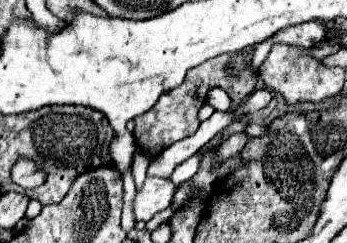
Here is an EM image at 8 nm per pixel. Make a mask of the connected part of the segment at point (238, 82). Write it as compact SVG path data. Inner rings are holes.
M218 56L218 58L206 60L206 62L202 62L200 66L188 70L186 80L184 80L178 88L174 88L174 90L166 92L164 96L160 96L158 102L156 102L148 112L136 116L136 118L134 118L134 122L136 122L136 128L134 128L136 144L138 144L140 148L150 150L152 154L160 154L160 152L162 152L164 148L168 148L170 144L174 144L174 142L178 142L178 140L182 140L182 138L186 138L186 136L192 136L192 134L198 130L198 126L200 126L200 120L198 120L196 112L198 112L200 106L206 102L208 90L214 88L214 86L224 88L224 90L228 92L228 96L230 96L236 104L242 102L244 96L254 90L256 72L250 70L250 62L248 62L246 70L244 70L240 76L228 76L228 74L224 74L224 66L228 64L228 60L230 60L230 56Z

